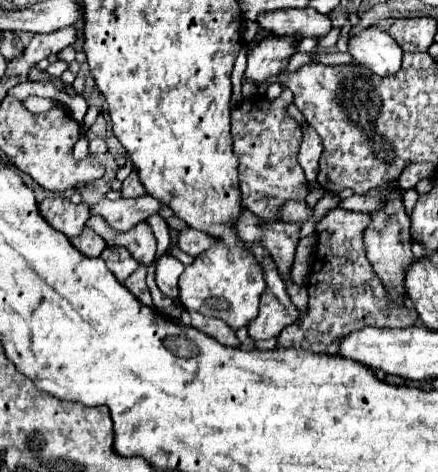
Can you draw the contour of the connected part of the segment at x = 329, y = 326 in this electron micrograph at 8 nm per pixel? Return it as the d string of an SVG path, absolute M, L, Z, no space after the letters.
M330 209L316 221L318 257L322 261L322 273L312 273L308 279L308 311L298 315L294 325L288 325L280 337L278 347L306 349L312 353L338 353L338 341L362 327L412 327L418 313L406 307L398 307L386 299L382 281L374 275L362 243L362 231L370 223L368 213L356 213L346 209Z

